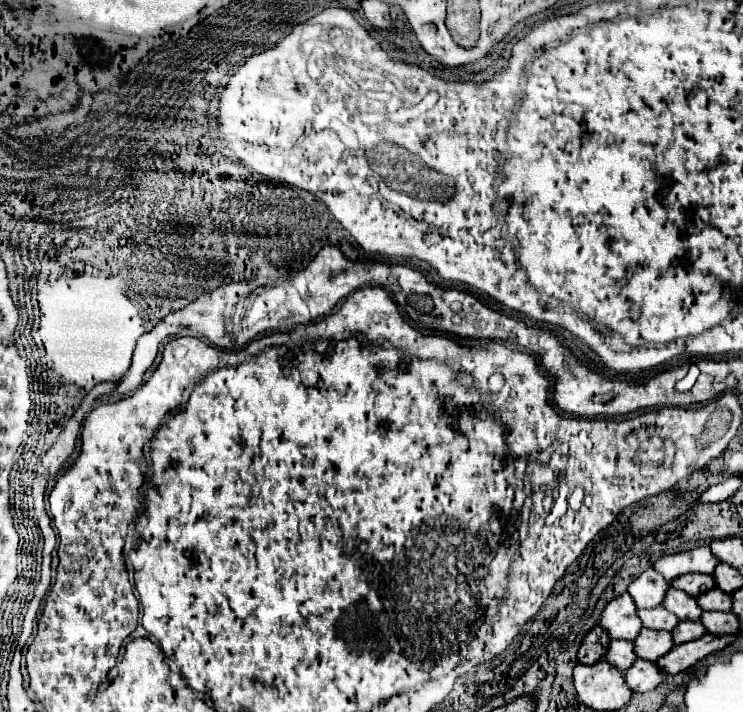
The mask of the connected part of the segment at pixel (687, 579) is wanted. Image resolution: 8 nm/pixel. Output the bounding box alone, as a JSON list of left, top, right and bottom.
[671,574,715,598]

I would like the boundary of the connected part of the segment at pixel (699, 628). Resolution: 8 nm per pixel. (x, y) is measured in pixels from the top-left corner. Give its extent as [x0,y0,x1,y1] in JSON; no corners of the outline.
[671,622,705,644]

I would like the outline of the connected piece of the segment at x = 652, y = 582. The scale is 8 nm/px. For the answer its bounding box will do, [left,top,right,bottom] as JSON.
[627,570,669,608]

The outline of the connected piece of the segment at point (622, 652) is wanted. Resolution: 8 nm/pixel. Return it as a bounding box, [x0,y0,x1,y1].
[605,640,635,672]

